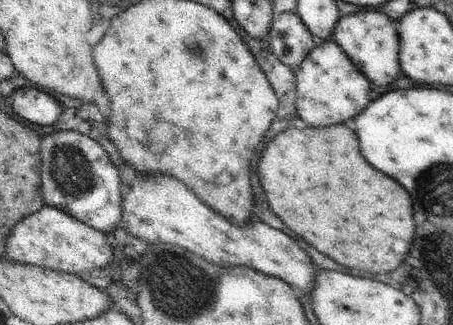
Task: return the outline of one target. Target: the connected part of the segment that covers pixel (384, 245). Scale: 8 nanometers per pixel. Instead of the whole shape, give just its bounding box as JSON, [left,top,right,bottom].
[259,123,416,277]

